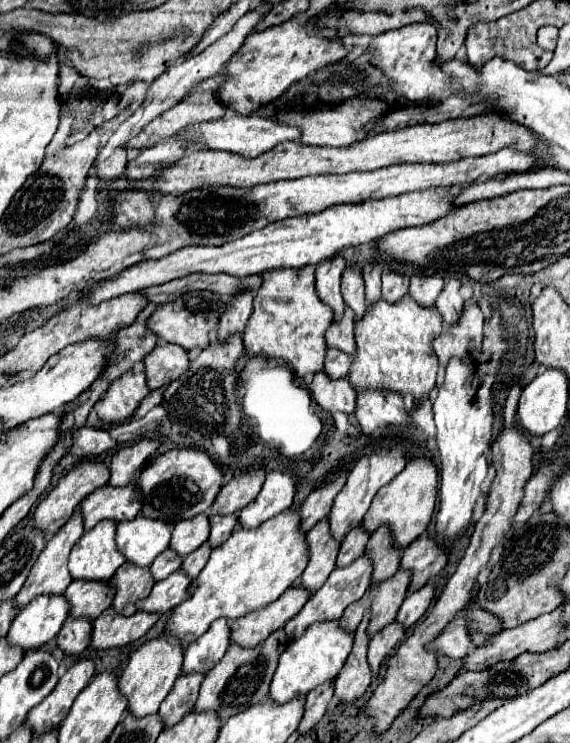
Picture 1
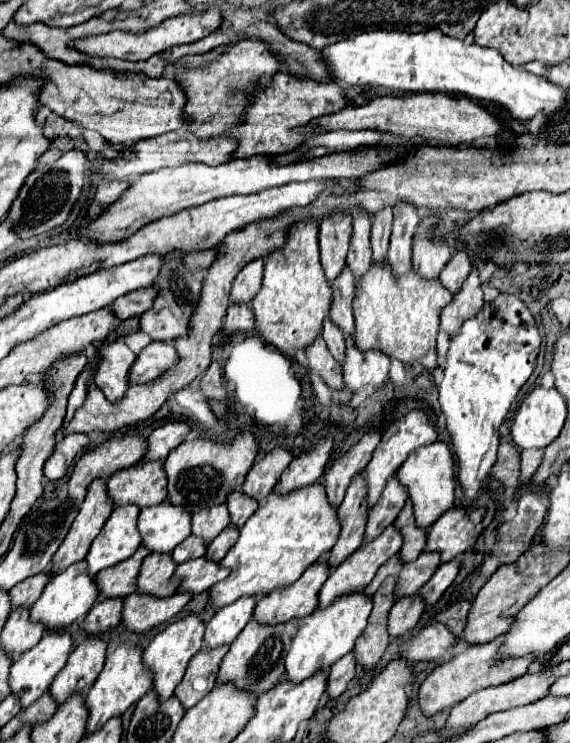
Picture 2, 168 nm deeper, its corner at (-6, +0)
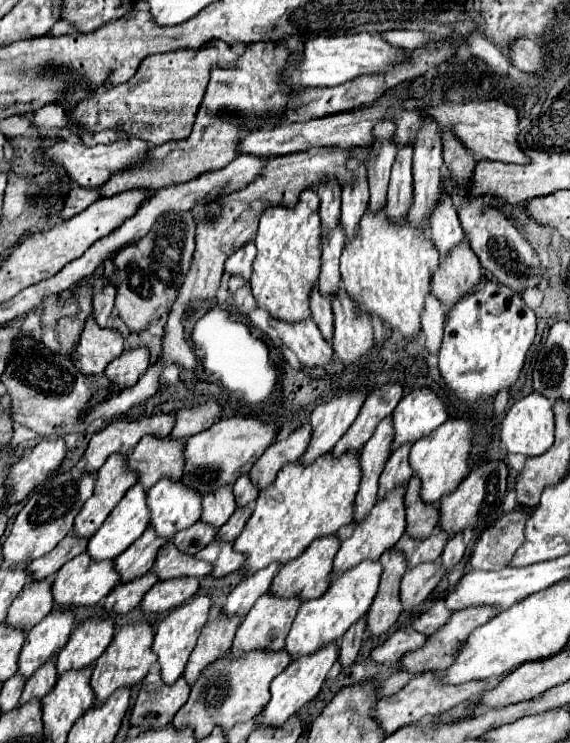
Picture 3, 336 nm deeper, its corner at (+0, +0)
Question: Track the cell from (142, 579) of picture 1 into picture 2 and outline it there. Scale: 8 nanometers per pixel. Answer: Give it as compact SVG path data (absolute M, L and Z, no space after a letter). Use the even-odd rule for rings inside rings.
M153 552L143 560L137 584L139 592L143 594L153 594L153 596L171 596L177 592L179 578L175 576L177 564L173 562L171 554L159 554Z

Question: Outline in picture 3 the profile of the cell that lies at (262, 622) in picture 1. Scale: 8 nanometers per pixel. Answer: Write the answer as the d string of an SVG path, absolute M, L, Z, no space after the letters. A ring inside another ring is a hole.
M337 536L319 538L317 542L313 542L313 546L309 546L309 550L305 550L305 554L301 554L301 558L297 558L295 562L289 562L289 566L285 566L277 572L277 576L273 578L273 584L269 588L273 598L285 598L285 600L297 598L299 602L319 598L321 592L325 592L331 584L331 568L333 568L333 558L335 558L337 550L339 550Z

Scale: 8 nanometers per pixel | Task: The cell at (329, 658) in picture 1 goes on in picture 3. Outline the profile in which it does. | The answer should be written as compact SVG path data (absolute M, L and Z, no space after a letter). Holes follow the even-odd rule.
M365 560L359 566L337 576L321 598L301 602L299 612L293 620L291 632L285 640L285 650L289 652L291 660L297 660L301 656L311 656L327 644L335 644L335 642L339 644L345 630L349 630L351 624L355 624L359 618L363 618L367 614L367 610L373 602L373 596L377 594L381 572L383 572L383 568L379 562L371 562L371 560L367 562Z

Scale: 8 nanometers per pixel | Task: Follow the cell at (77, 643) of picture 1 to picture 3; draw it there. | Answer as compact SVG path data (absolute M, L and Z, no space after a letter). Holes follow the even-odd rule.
M145 574L129 584L117 584L105 598L103 602L103 610L113 612L113 614L127 614L131 612L139 602L141 596L157 582L157 576L153 574Z

